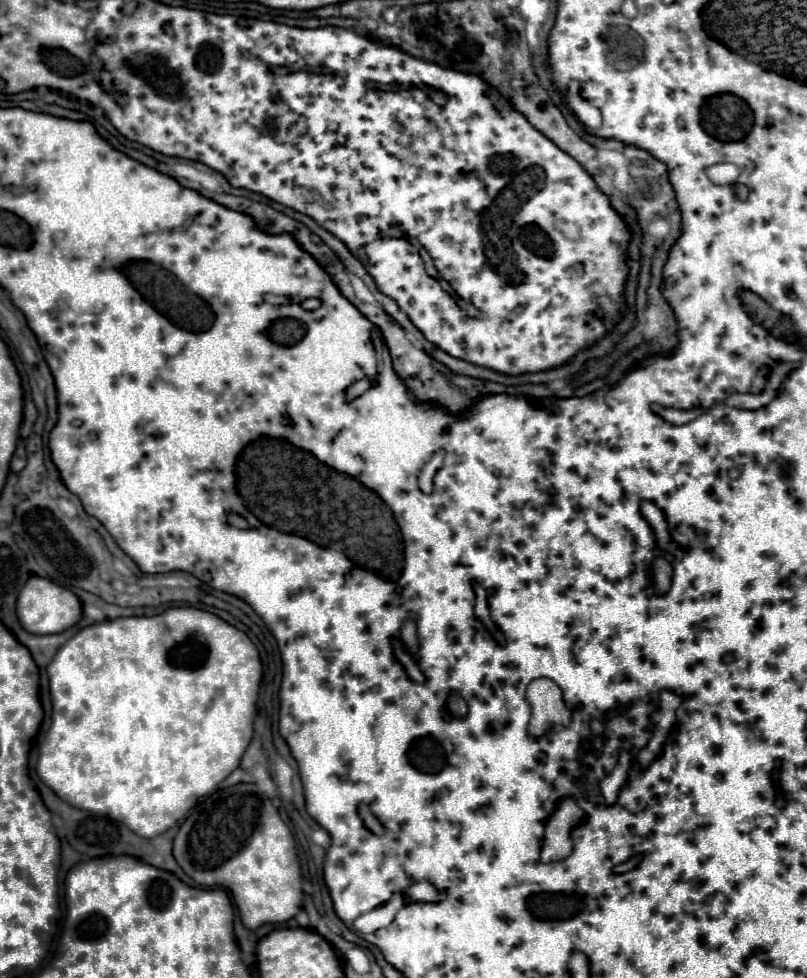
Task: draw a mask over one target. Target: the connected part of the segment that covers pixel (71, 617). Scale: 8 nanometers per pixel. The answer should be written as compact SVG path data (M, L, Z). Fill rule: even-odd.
M31 576L19 592L17 618L19 618L21 626L31 634L57 634L57 632L63 632L63 630L67 630L79 622L81 602L71 590L61 588L59 584L55 584L47 578Z

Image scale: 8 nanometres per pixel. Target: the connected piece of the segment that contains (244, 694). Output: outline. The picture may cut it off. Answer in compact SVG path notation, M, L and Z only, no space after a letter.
M169 608L157 616L131 616L91 624L81 632L77 632L57 650L57 654L47 666L47 674L49 674L53 714L51 714L51 728L39 750L39 762L35 768L37 776L71 806L123 822L129 830L133 830L137 836L143 838L153 838L169 830L171 826L177 824L179 818L183 818L195 806L195 802L201 796L213 792L215 786L221 784L239 766L241 756L247 750L253 736L255 702L261 684L259 652L245 632L233 628L219 616L199 608Z

